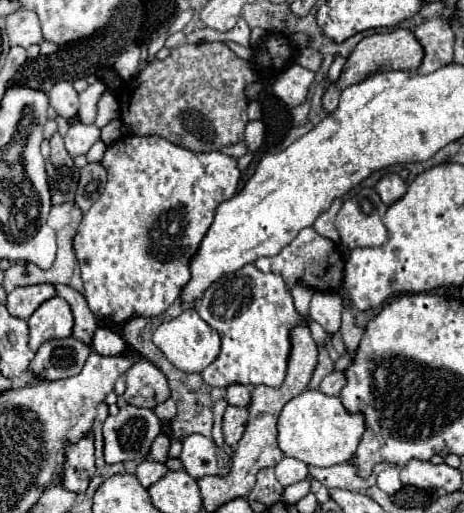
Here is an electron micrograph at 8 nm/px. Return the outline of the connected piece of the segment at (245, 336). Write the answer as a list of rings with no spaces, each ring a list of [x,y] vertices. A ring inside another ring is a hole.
[[[245,265],[235,273],[229,273],[217,279],[203,295],[201,301],[195,303],[195,311],[203,321],[207,321],[213,329],[219,331],[221,337],[221,351],[219,357],[201,373],[203,381],[213,387],[229,387],[231,383],[241,385],[269,385],[279,387],[285,379],[287,371],[287,355],[291,351],[289,331],[295,325],[305,325],[293,307],[293,297],[283,283],[281,275],[263,273],[255,265]]]

